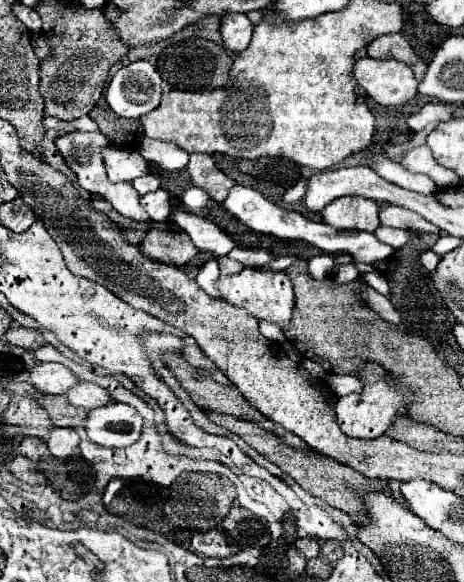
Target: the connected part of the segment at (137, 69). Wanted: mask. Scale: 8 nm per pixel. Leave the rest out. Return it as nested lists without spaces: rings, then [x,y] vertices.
[[[148,60],[120,68],[106,90],[106,102],[122,118],[140,118],[152,112],[158,108],[160,96],[162,82],[156,66]]]

